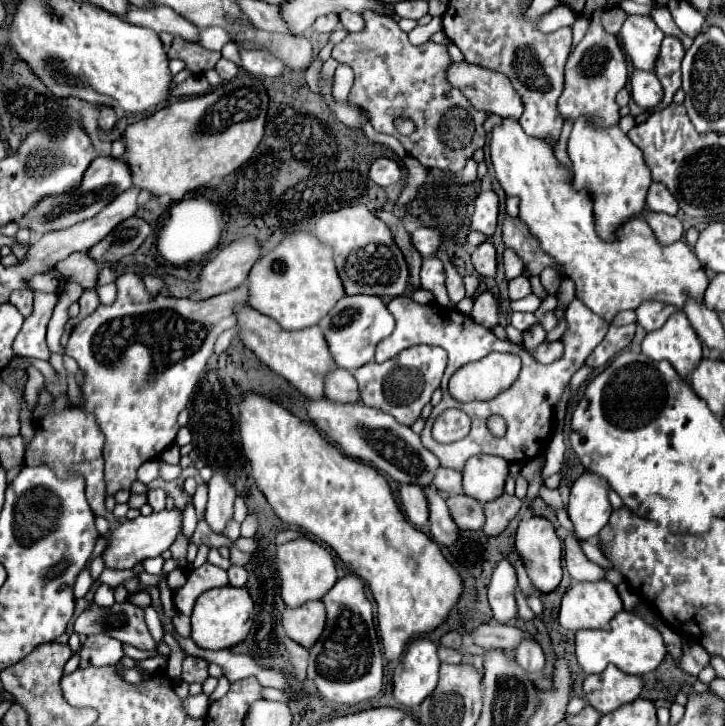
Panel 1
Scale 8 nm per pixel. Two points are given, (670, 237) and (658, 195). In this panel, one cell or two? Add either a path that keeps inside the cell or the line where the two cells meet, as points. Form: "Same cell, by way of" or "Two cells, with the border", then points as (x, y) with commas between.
Two cells, with the border (648, 209), (651, 209), (652, 211), (667, 213), (668, 215), (673, 216), (680, 215)

